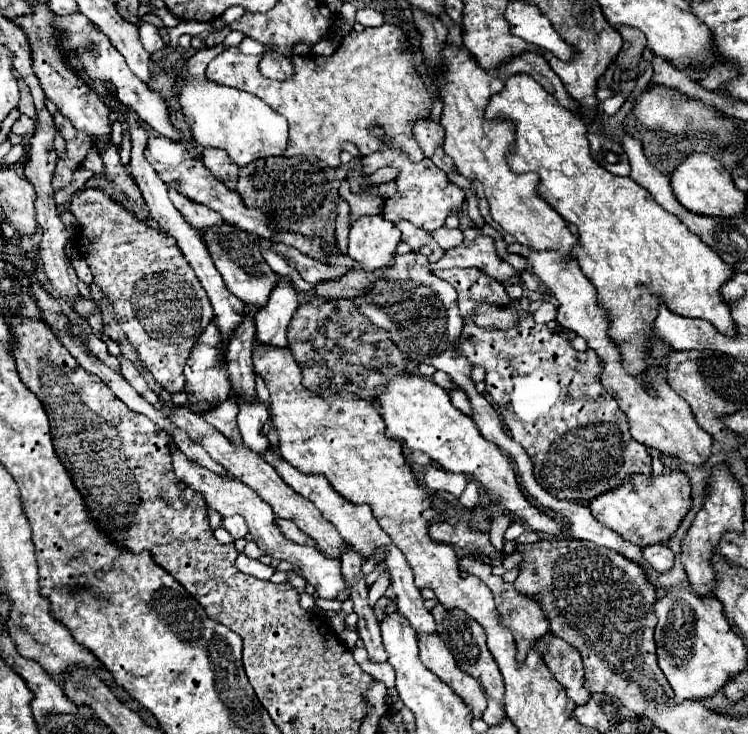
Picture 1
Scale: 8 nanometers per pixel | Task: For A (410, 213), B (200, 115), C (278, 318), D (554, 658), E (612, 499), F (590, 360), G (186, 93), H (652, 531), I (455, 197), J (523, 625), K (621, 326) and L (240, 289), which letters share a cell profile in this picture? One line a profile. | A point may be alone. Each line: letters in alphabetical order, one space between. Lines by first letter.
A I
B G
C
D
E H
F
J
K
L

